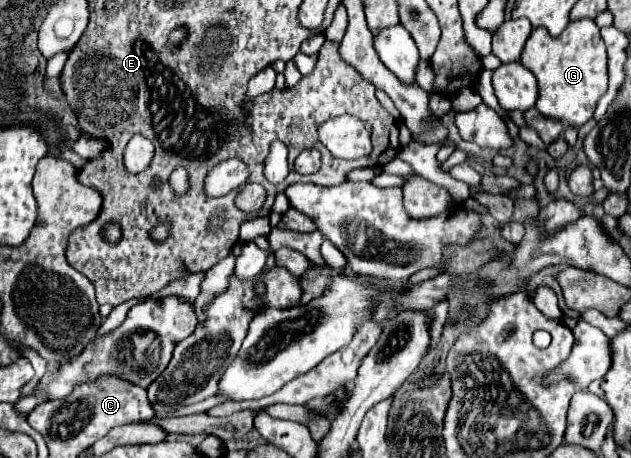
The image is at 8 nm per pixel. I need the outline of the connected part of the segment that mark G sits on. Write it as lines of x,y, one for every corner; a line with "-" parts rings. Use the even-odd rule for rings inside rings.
575,20
557,38
549,36
545,28
533,28
529,42
521,54
521,64
527,66
539,82
537,110
579,128
585,124
607,90
607,54
605,42
601,42
599,26
595,20

